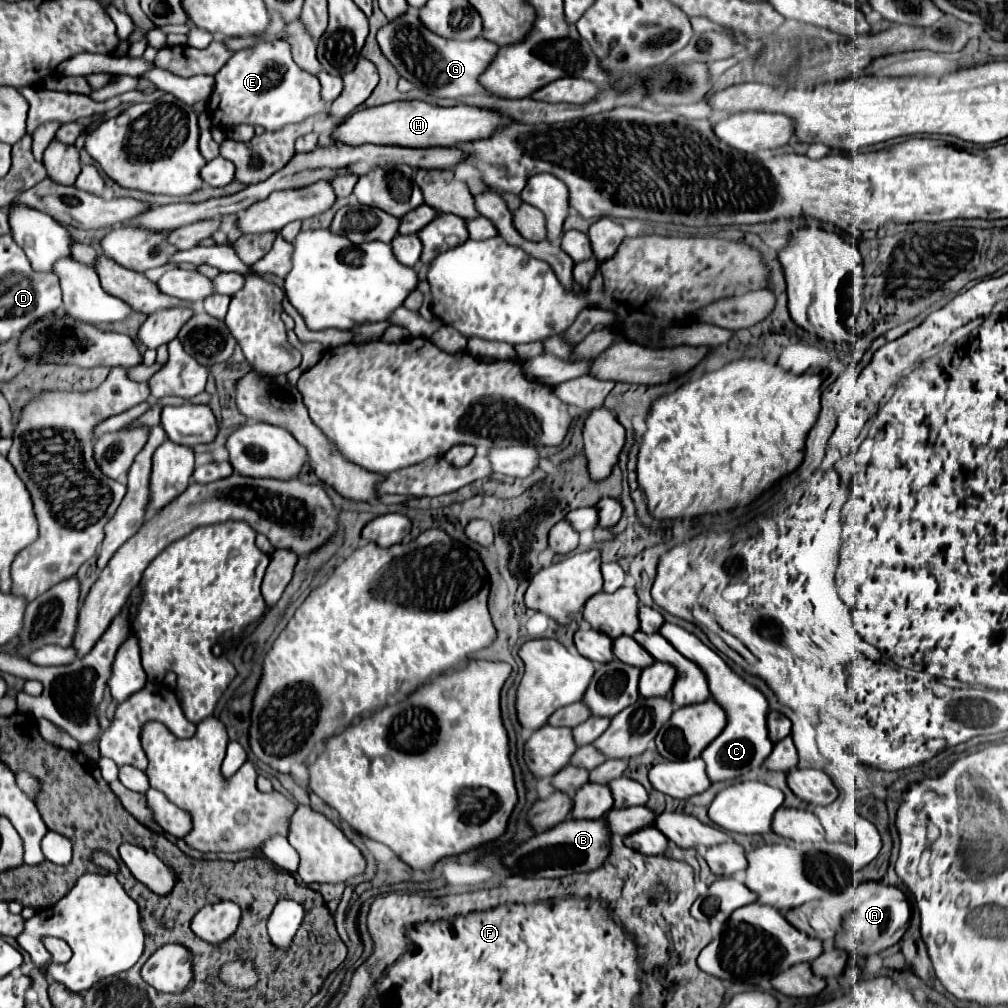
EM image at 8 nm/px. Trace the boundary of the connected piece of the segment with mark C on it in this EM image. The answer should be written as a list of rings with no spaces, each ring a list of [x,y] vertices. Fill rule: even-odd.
[[[664,624],[658,632],[664,634],[664,638],[668,638],[668,642],[672,642],[676,650],[680,650],[680,654],[684,654],[686,658],[692,658],[692,662],[696,662],[708,674],[710,696],[712,700],[720,702],[720,706],[726,712],[726,718],[728,718],[726,728],[700,756],[706,762],[706,774],[710,782],[732,780],[750,772],[752,768],[758,768],[772,752],[772,742],[768,738],[768,728],[766,728],[768,702],[764,694],[756,690],[754,686],[750,686],[748,682],[744,682],[712,648],[702,644],[694,634],[686,632],[684,628],[676,624]]]

